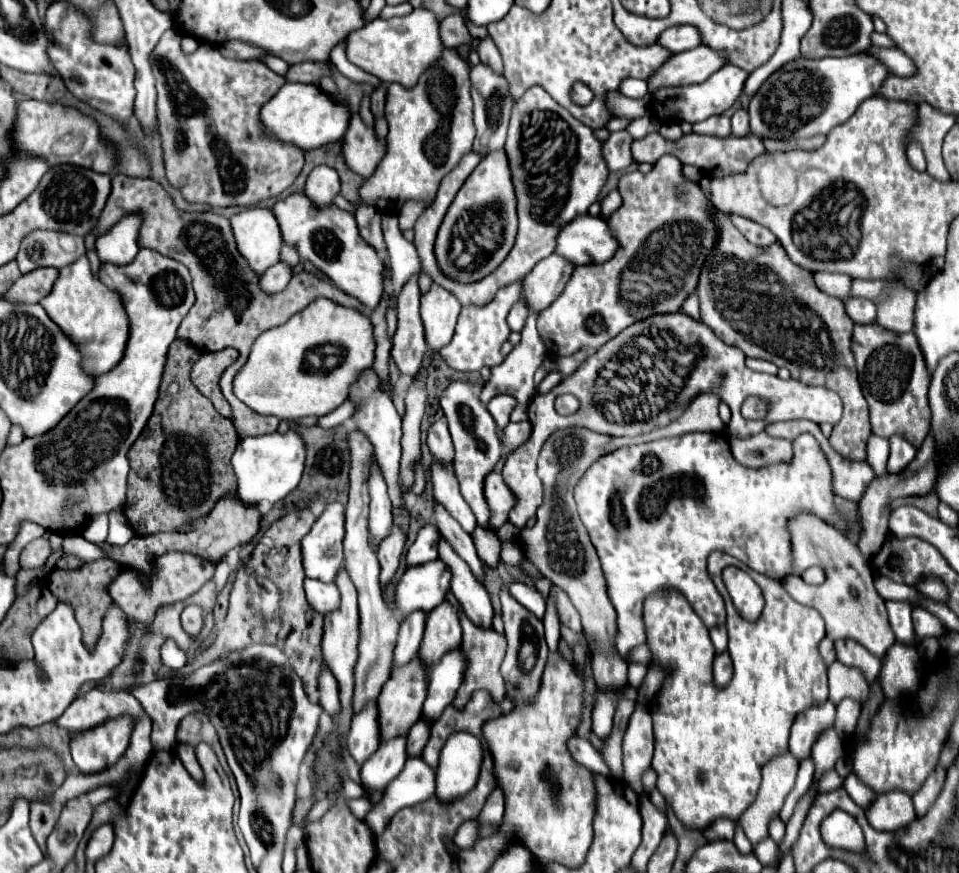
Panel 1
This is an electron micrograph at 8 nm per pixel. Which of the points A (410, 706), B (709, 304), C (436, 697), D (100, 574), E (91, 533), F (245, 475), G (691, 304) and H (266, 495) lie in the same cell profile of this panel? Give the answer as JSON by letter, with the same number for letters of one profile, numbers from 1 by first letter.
{"A":1,"B":2,"C":3,"D":4,"E":5,"F":6,"G":7,"H":6}

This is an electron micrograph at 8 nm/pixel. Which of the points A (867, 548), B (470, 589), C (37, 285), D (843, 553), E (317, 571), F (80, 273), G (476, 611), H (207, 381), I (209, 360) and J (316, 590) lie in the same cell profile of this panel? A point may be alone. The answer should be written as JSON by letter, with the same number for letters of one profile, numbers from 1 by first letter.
{"A":1,"B":2,"C":3,"D":4,"E":5,"F":6,"G":2,"H":7,"I":7,"J":8}

